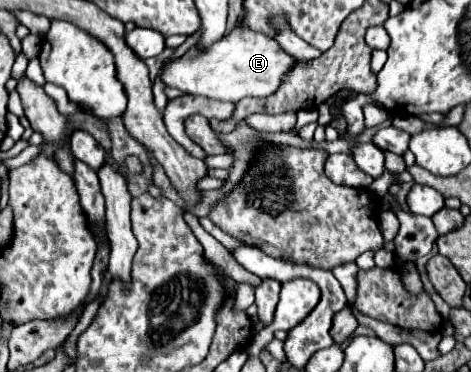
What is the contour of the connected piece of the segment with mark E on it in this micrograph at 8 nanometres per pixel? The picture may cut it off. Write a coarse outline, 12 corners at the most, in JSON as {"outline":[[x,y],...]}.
{"outline":[[244,25],[166,63],[182,93],[274,93],[296,59]]}

